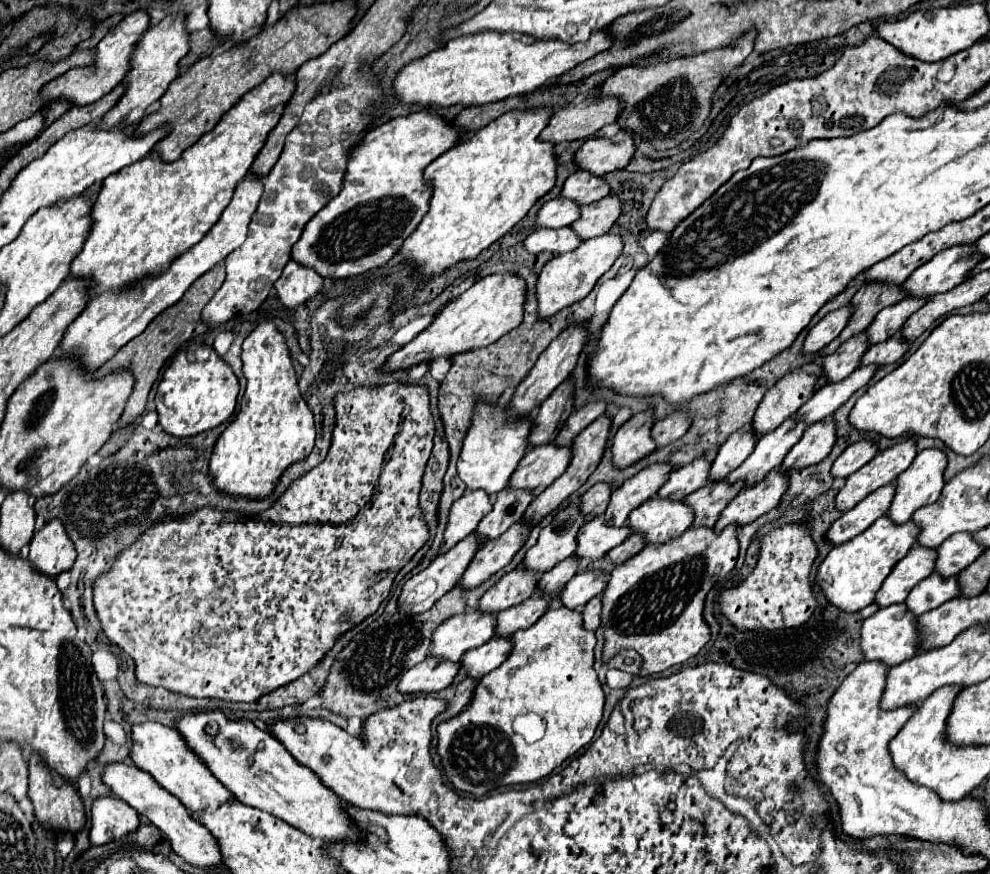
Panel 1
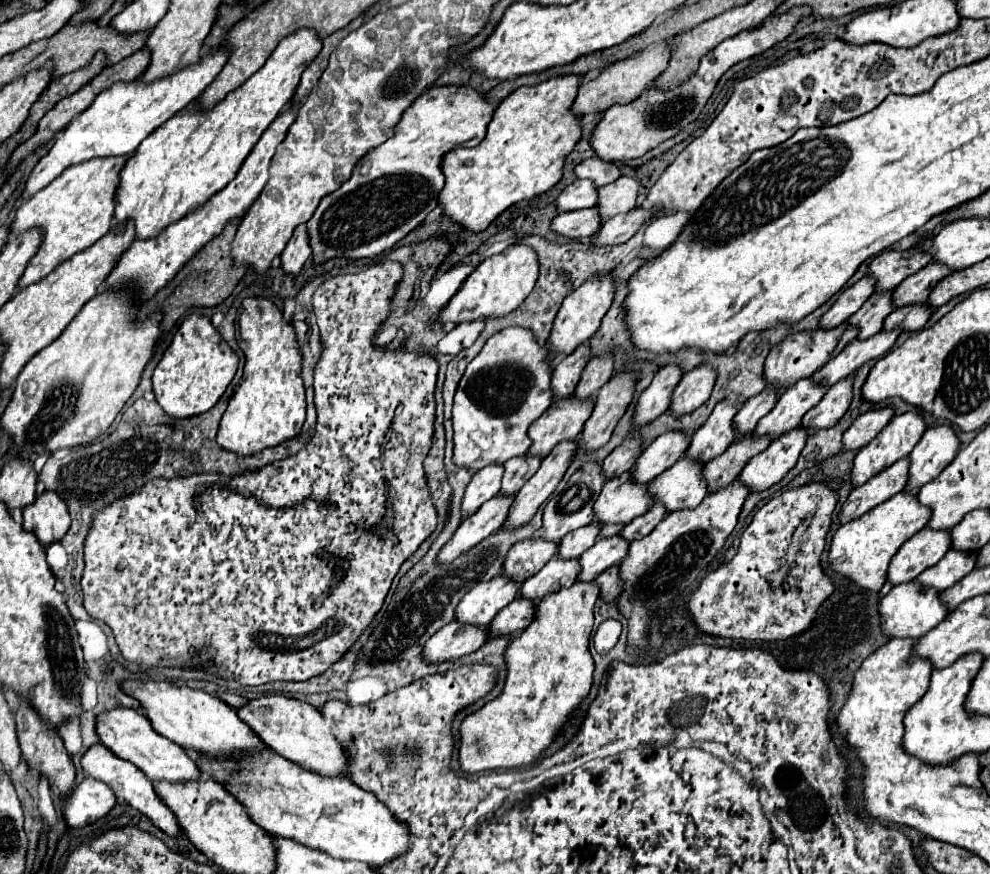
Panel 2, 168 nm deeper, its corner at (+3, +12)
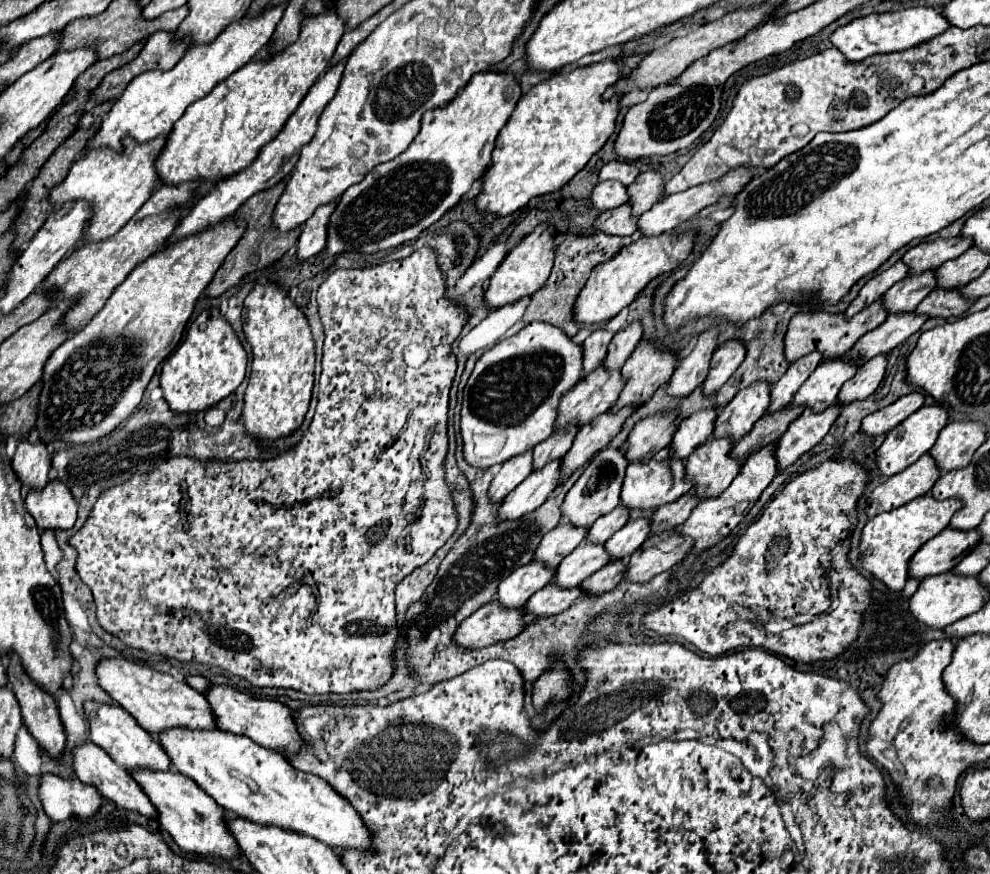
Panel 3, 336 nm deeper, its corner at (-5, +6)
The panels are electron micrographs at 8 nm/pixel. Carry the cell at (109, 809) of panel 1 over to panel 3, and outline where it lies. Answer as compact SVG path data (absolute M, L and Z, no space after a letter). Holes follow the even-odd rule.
M54 774L40 776L38 798L52 822L68 818L86 820L94 816L102 804L102 796L94 786L82 784L76 778L60 778Z

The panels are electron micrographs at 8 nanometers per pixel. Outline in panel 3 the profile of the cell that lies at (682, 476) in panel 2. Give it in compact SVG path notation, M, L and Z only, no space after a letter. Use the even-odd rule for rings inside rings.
M710 436L686 460L686 478L694 480L694 490L702 500L718 496L740 472L742 462L730 456L732 448L732 438Z

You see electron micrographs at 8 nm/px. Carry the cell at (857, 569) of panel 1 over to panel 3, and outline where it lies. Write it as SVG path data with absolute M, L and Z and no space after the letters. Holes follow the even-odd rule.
M924 494L900 508L874 516L862 530L860 550L862 550L864 568L874 578L882 580L890 590L900 592L908 580L910 558L920 550L922 544L926 544L930 538L940 534L950 524L950 518L954 516L954 512L958 512L962 506L964 504L958 498L936 500L932 494Z

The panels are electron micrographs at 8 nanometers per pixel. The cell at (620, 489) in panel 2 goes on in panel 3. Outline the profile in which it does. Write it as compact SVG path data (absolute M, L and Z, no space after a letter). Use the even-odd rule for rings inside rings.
M670 448L660 450L654 454L648 462L630 462L622 486L622 504L630 510L640 508L640 510L656 510L662 504L678 500L682 494L686 494L692 488L688 480L684 480L684 460L670 458Z

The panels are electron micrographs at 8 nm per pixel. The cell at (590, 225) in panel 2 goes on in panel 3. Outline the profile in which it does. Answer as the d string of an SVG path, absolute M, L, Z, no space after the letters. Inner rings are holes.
M624 204L614 210L602 212L596 220L596 230L616 236L632 236L638 232L638 220L632 216L630 204Z

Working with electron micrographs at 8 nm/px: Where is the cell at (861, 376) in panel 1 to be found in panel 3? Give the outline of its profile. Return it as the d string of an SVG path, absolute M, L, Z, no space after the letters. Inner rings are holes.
M908 312L904 316L888 316L878 328L866 332L852 350L858 350L860 360L866 362L880 352L890 352L898 344L902 344L908 336L912 336L920 326L928 320L928 316L920 316Z

